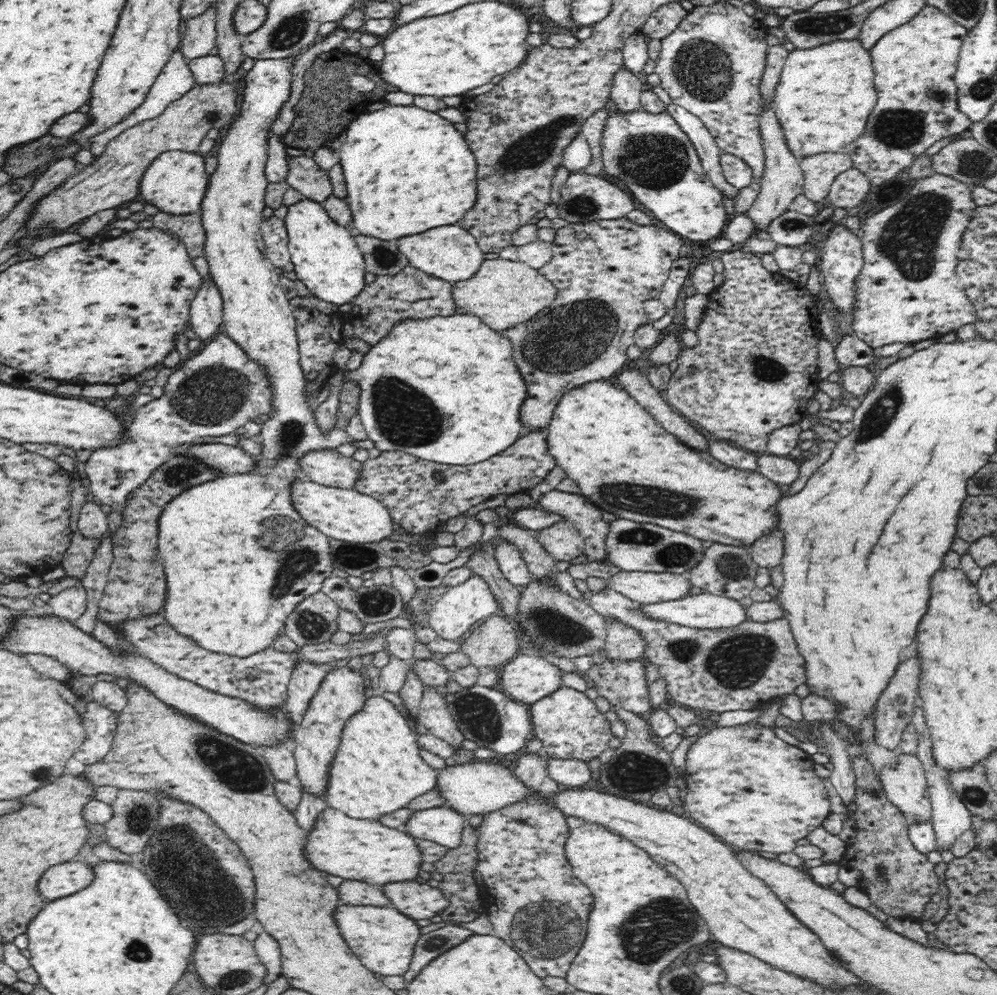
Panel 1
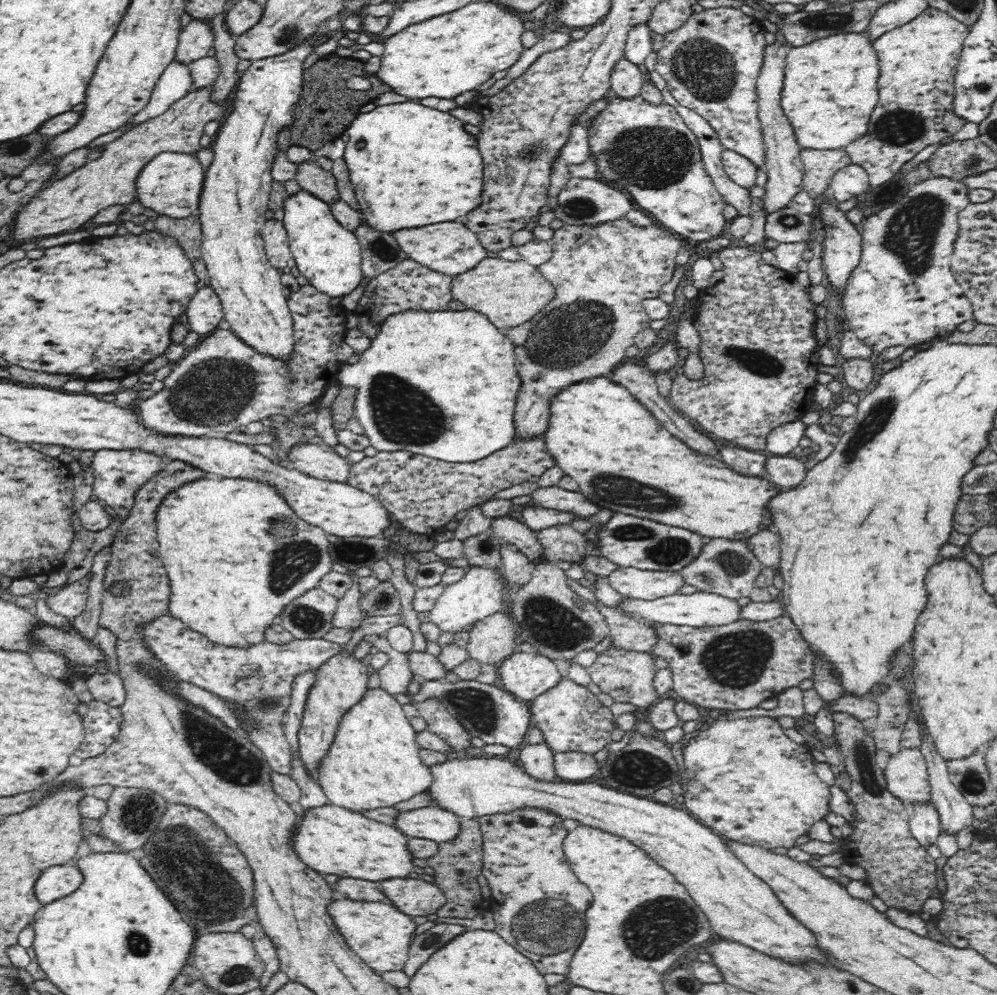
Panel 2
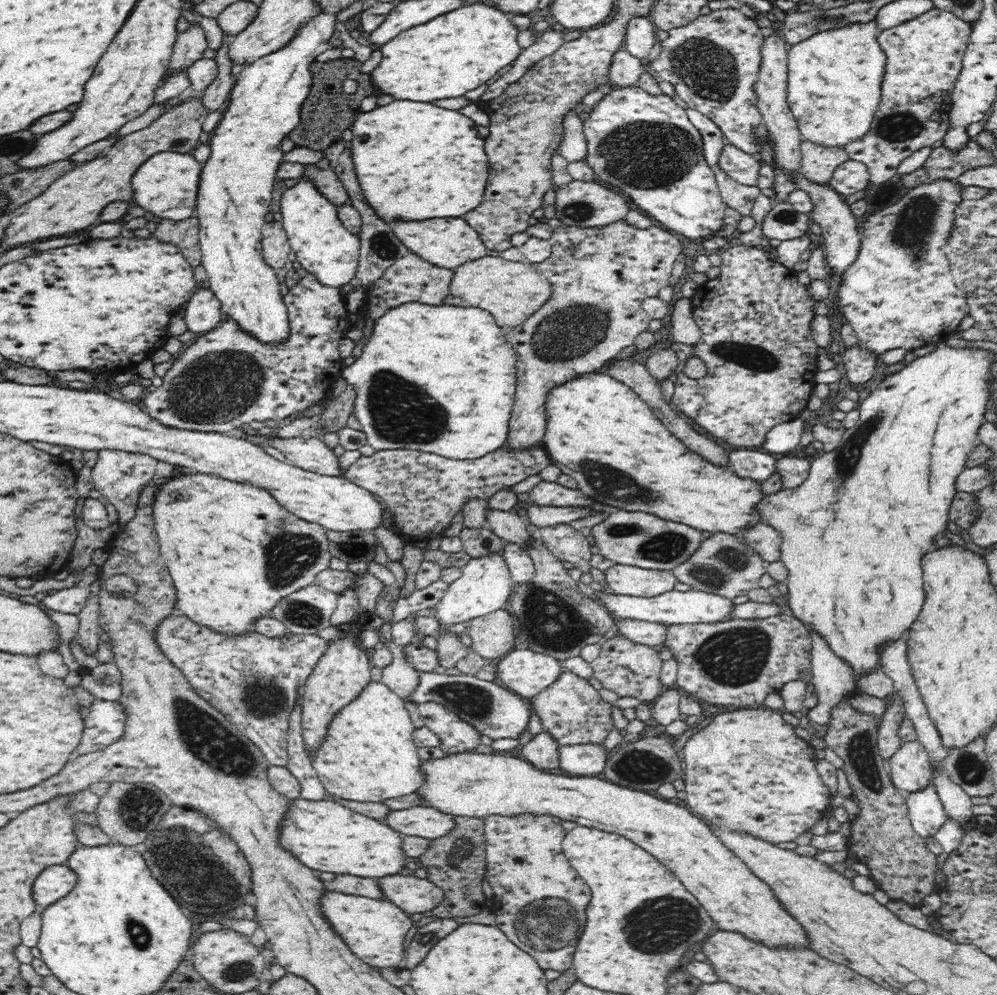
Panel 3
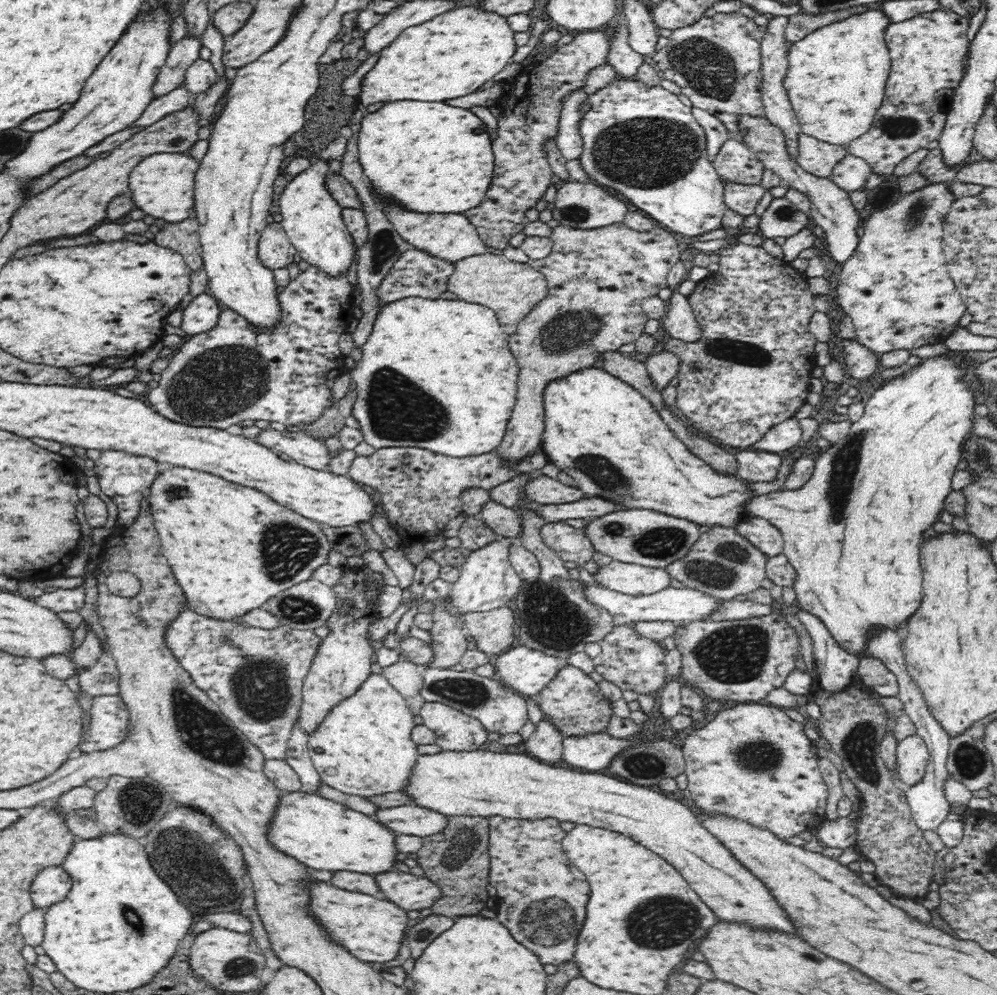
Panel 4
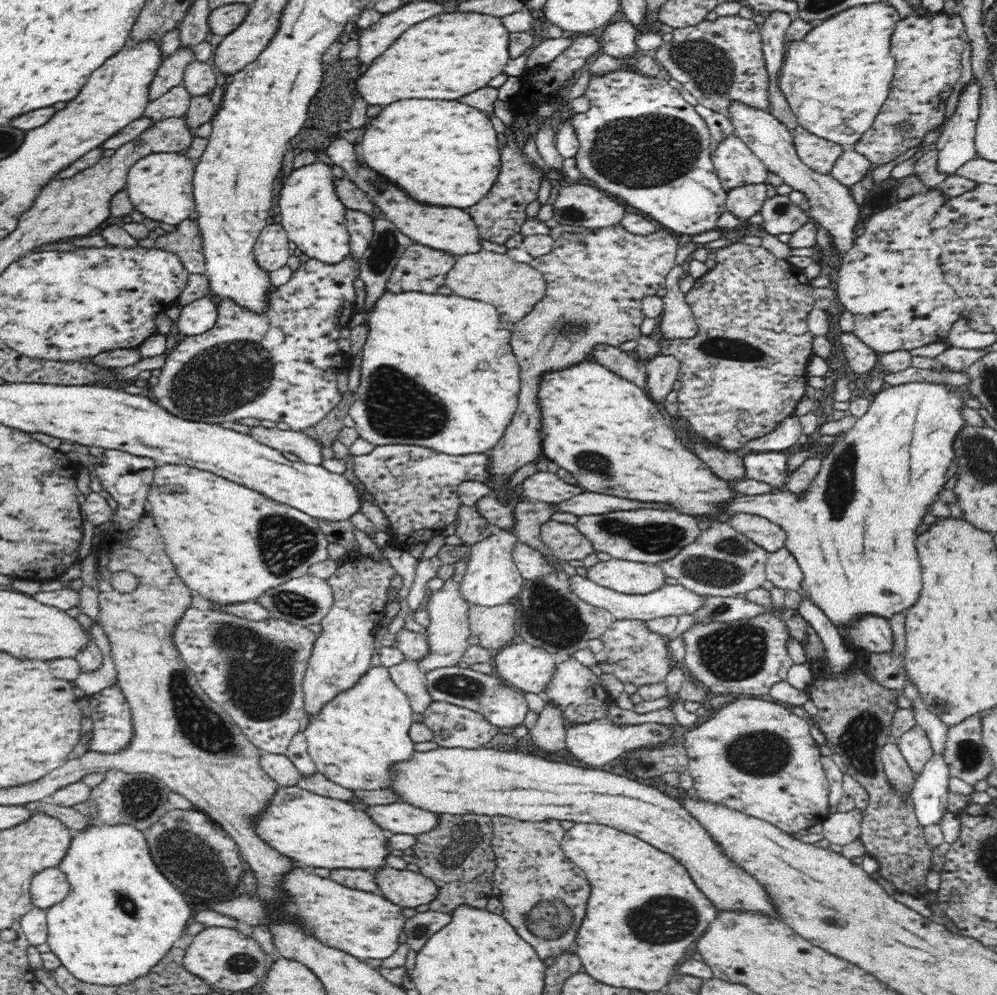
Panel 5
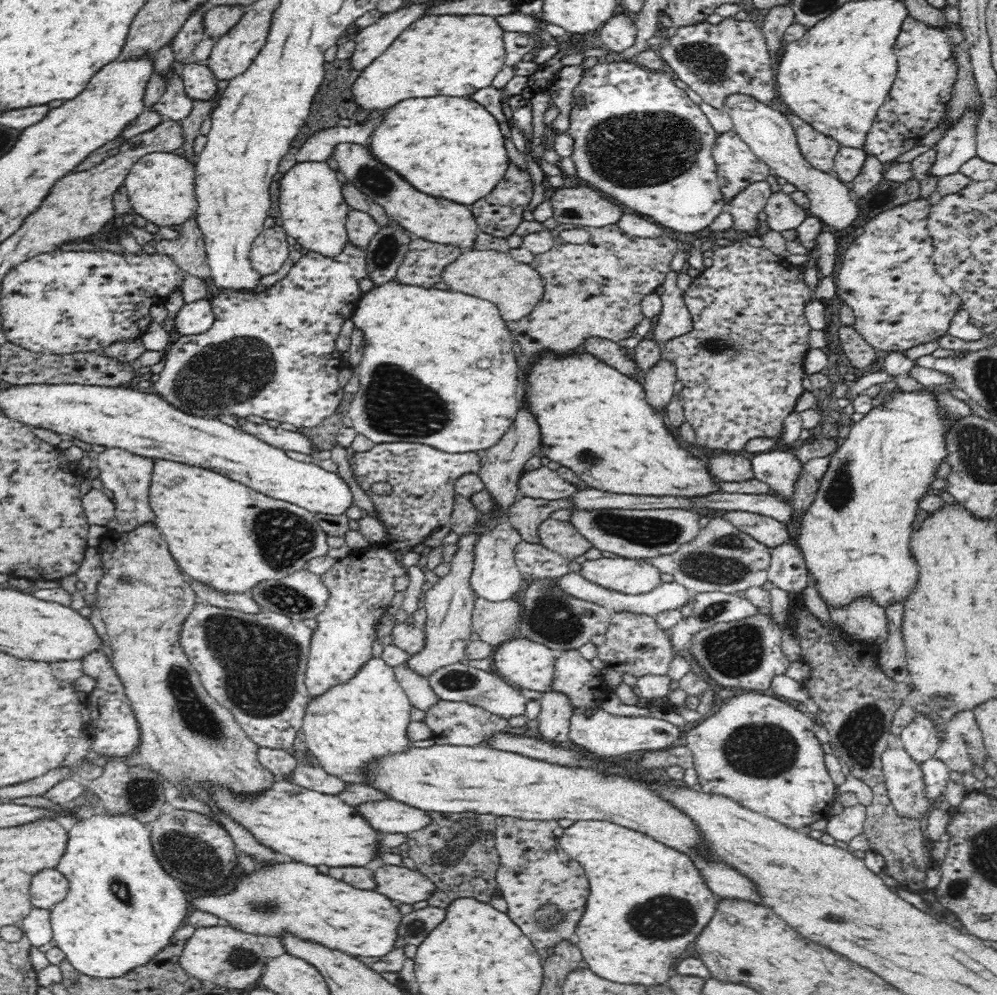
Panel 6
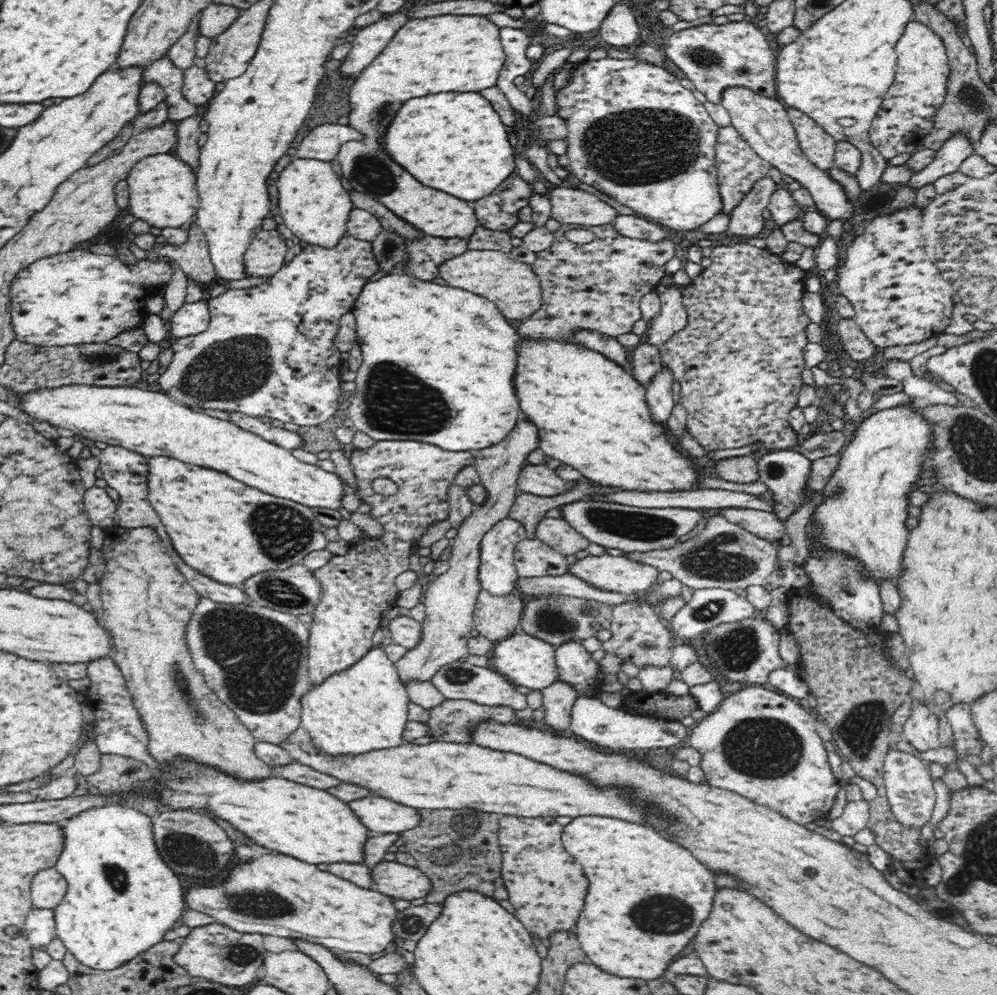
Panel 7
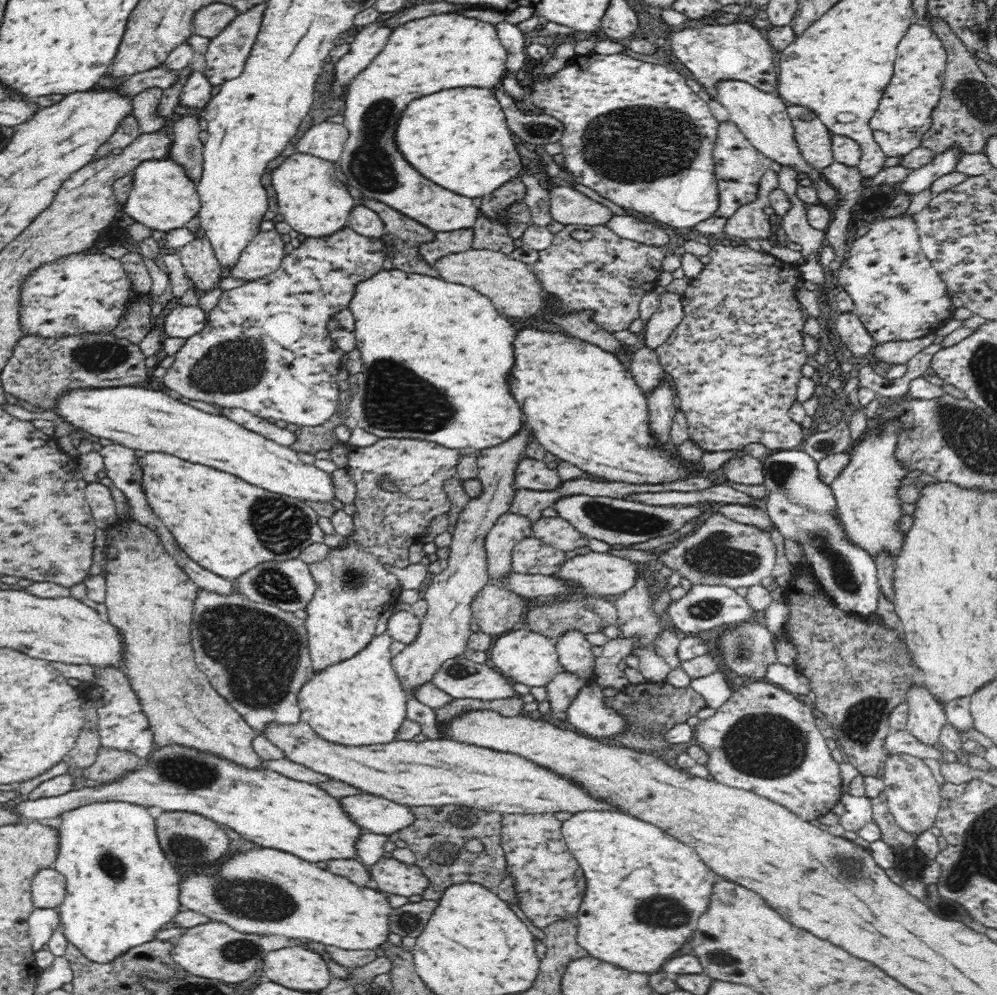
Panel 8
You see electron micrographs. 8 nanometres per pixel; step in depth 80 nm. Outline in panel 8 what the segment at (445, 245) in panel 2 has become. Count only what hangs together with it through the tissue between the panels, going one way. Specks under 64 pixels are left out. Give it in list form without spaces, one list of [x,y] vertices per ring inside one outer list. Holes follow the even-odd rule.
[[[440,14],[398,26],[374,62],[357,75],[345,96],[343,125],[349,130],[340,168],[347,182],[364,197],[379,200],[430,231],[448,234],[472,229],[479,217],[477,200],[432,184],[398,152],[394,132],[400,112],[414,98],[448,88],[492,88],[504,74],[507,50],[488,22],[460,14]]]

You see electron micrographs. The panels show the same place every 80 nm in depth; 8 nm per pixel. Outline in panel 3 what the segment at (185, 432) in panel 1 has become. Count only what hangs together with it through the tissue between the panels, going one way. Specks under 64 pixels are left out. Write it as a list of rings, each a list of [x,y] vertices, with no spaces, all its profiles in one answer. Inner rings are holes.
[[[310,273],[289,290],[283,301],[289,312],[290,323],[289,339],[285,343],[262,344],[240,331],[234,319],[221,322],[210,332],[199,334],[173,359],[170,370],[163,376],[162,385],[144,398],[142,408],[146,408],[148,416],[166,427],[227,433],[234,428],[247,427],[254,420],[278,422],[292,414],[302,414],[310,406],[321,403],[344,367],[338,348],[346,332],[353,326],[353,315],[346,310],[347,303],[340,290],[327,288]],[[100,450],[96,464],[91,470],[91,482],[94,489],[100,493],[118,511],[120,524],[128,523],[135,516],[138,498],[141,490],[156,477],[158,460],[140,452],[130,453],[120,450]]]

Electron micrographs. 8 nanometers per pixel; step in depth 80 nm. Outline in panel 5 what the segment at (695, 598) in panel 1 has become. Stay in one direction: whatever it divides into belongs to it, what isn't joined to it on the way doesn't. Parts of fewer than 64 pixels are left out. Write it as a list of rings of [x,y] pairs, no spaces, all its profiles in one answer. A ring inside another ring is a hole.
[[[579,575],[570,577],[569,583],[578,598],[604,611],[608,611],[613,619],[618,620],[643,620],[646,622],[655,618],[664,618],[667,616],[679,617],[684,614],[694,617],[695,612],[702,608],[704,602],[704,596],[693,590],[684,588],[680,584],[664,585],[662,588],[648,594],[624,594],[616,592],[611,588],[600,586],[596,582],[592,582],[592,580]]]

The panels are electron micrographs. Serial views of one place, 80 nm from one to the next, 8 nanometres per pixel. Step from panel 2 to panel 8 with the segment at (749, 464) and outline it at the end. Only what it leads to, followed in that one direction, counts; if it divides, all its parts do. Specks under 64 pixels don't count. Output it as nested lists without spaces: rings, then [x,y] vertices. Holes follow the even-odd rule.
[[[794,448],[769,452],[761,459],[761,462],[762,471],[764,471],[763,484],[767,489],[767,495],[762,501],[763,507],[780,534],[785,538],[792,538],[803,547],[808,559],[806,568],[810,569],[809,572],[814,576],[816,584],[822,588],[838,609],[842,609],[842,612],[860,615],[860,617],[870,617],[876,614],[878,598],[880,598],[876,564],[868,552],[846,541],[843,527],[833,516],[836,511],[836,500],[830,485],[818,479],[817,460],[814,460],[808,453]]]

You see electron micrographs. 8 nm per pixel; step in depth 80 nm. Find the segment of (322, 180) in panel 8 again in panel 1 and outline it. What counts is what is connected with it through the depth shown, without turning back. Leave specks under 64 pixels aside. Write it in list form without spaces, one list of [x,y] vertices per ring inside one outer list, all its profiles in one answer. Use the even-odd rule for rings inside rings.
[[[303,198],[289,206],[285,227],[293,270],[297,279],[310,291],[309,296],[340,307],[350,304],[353,298],[362,294],[362,290],[366,288],[366,265],[364,255],[356,244],[355,234],[348,227],[330,219],[321,203]]]

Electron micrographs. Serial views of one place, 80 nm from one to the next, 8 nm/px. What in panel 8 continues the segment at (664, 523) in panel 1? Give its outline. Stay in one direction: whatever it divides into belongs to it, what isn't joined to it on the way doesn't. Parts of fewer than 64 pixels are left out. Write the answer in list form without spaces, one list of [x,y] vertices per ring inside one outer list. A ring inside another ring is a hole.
[[[527,326],[516,334],[514,354],[516,362],[508,376],[510,392],[522,408],[526,416],[524,424],[533,432],[534,440],[558,461],[569,462],[600,481],[665,485],[687,478],[686,464],[655,440],[649,425],[647,394],[614,353],[560,332]]]

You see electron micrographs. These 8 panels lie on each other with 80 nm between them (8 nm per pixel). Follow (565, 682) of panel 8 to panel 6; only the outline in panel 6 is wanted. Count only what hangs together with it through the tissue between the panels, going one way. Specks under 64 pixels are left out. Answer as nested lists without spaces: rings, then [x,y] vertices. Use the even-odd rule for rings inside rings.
[[[548,690],[541,698],[541,711],[536,732],[542,741],[555,745],[568,742],[570,719],[573,715],[570,699],[562,693]]]

